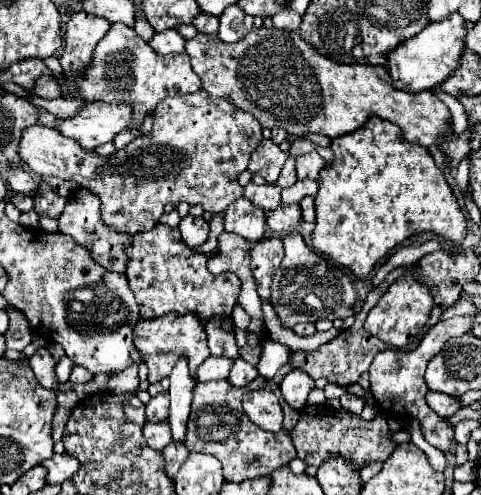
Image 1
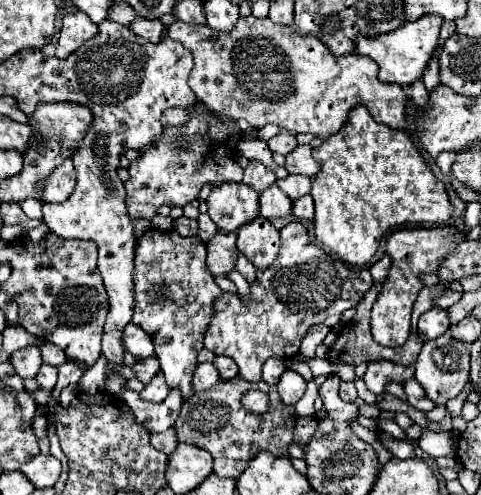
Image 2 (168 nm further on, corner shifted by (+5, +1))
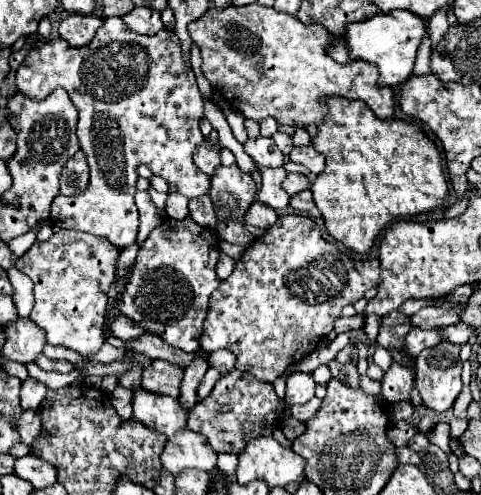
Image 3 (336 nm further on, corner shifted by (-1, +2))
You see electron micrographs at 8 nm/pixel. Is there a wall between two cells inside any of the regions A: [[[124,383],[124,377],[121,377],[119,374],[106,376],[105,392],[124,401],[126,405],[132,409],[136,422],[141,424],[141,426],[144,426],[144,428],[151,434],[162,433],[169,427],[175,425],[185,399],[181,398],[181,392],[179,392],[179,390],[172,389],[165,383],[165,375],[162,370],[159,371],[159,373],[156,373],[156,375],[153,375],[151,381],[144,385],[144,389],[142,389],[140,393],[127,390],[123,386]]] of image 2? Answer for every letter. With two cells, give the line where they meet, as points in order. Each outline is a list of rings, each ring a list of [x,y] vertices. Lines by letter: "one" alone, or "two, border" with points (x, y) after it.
A: two, border (172, 389), (160, 402), (144, 400), (139, 393)

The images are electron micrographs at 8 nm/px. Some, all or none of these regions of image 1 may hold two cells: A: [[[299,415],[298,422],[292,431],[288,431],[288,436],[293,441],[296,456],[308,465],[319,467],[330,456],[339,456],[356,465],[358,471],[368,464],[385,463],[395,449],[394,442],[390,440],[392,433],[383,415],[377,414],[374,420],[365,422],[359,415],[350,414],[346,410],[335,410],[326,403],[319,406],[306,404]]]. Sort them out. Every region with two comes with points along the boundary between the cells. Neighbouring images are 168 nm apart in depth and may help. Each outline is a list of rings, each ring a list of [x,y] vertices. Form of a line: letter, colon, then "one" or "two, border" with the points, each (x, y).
A: one

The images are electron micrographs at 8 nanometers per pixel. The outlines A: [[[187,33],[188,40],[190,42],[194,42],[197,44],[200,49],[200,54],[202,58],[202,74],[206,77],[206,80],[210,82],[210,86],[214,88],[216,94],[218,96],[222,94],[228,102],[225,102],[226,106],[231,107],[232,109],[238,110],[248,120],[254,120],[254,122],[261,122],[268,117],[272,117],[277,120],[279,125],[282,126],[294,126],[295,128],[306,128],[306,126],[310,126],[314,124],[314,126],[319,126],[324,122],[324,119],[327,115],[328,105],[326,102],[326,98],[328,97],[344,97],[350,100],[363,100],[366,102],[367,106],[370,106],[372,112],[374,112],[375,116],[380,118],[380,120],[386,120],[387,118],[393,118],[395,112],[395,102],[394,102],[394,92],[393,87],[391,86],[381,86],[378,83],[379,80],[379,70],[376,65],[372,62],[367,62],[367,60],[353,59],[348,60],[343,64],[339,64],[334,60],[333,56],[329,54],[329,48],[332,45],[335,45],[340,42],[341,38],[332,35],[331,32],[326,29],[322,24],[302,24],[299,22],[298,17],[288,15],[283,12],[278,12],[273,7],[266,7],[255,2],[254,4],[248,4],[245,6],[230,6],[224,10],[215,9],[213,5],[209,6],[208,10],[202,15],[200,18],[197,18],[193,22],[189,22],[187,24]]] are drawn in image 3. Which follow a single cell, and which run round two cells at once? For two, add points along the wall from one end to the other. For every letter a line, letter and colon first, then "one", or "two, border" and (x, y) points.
A: one

